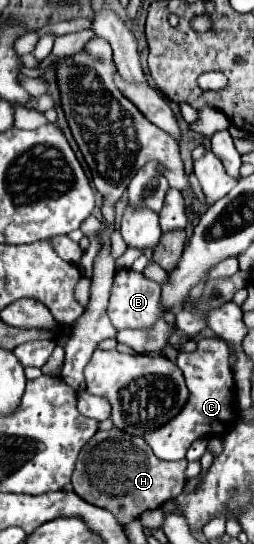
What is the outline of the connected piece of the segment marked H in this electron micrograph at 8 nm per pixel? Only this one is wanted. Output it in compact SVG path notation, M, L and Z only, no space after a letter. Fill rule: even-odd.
M119 428L99 430L79 452L71 484L85 502L109 510L119 524L127 526L143 512L161 508L163 502L179 496L185 486L187 460L159 460L141 436L129 436Z

